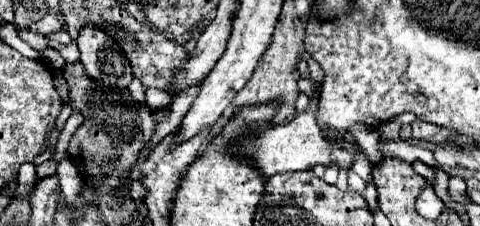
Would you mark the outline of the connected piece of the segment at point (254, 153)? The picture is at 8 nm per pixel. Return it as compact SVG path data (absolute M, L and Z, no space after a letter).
M311 100L311 106L305 114L295 116L289 124L281 124L281 126L263 130L261 134L253 134L241 144L241 150L245 152L245 156L249 156L257 164L263 164L263 176L271 176L275 172L285 172L285 170L307 170L315 164L327 166L331 160L335 160L339 168L351 166L351 160L353 160L351 154L339 148L331 148L331 144L323 140L319 126L315 124L315 104L317 100Z

